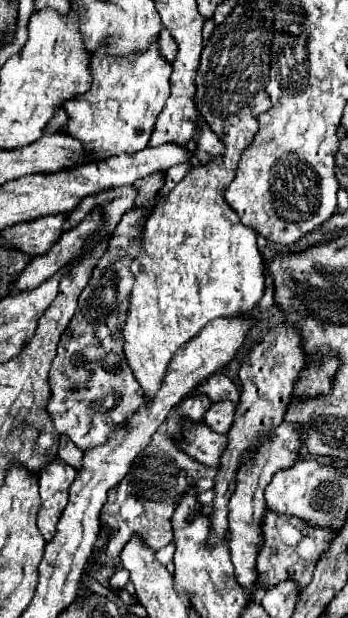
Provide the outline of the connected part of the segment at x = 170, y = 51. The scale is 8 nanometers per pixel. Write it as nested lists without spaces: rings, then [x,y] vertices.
[[[162,29],[162,31],[160,31],[158,51],[162,53],[162,57],[164,57],[168,63],[172,63],[172,61],[174,61],[174,57],[176,57],[176,51],[178,51],[176,41],[174,41],[174,37],[172,37],[172,35],[170,35],[166,29]]]

